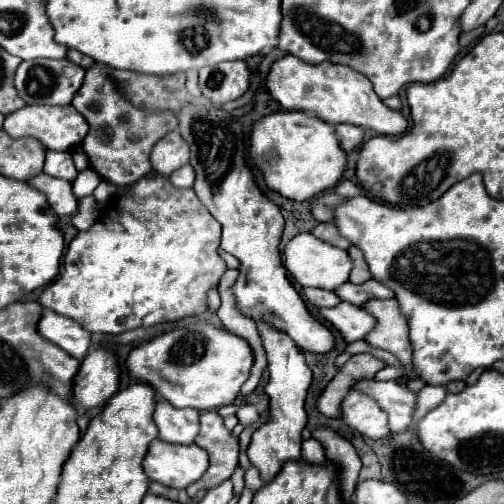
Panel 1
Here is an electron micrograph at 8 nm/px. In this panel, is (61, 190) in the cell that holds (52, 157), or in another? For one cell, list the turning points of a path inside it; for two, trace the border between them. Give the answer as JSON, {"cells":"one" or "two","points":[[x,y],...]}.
{"cells":"two","points":[[43,172],[46,173],[46,175],[51,175],[52,177],[65,179],[66,181],[69,181],[72,184]]}

